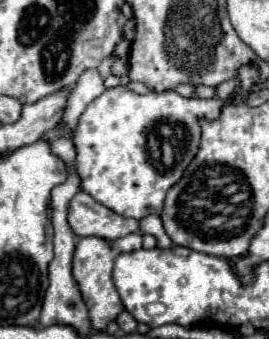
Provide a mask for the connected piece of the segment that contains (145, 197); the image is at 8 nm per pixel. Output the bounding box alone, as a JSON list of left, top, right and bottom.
[75,85,225,219]

